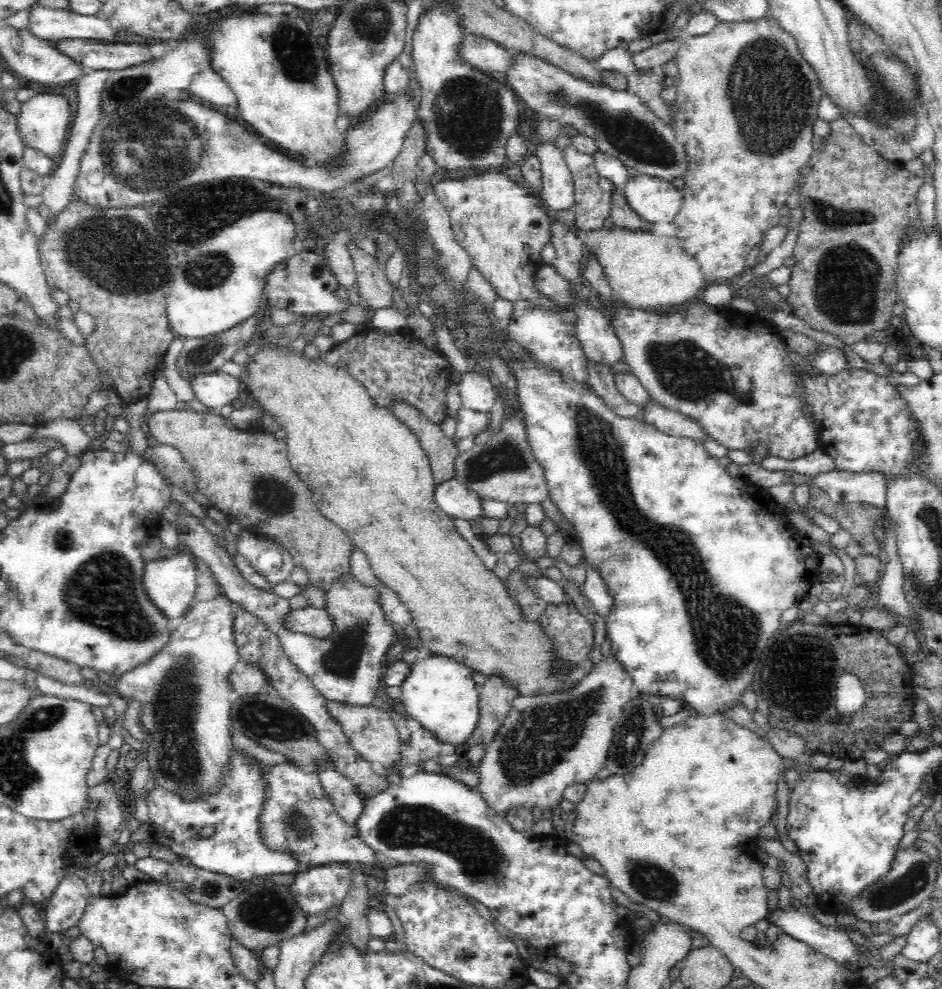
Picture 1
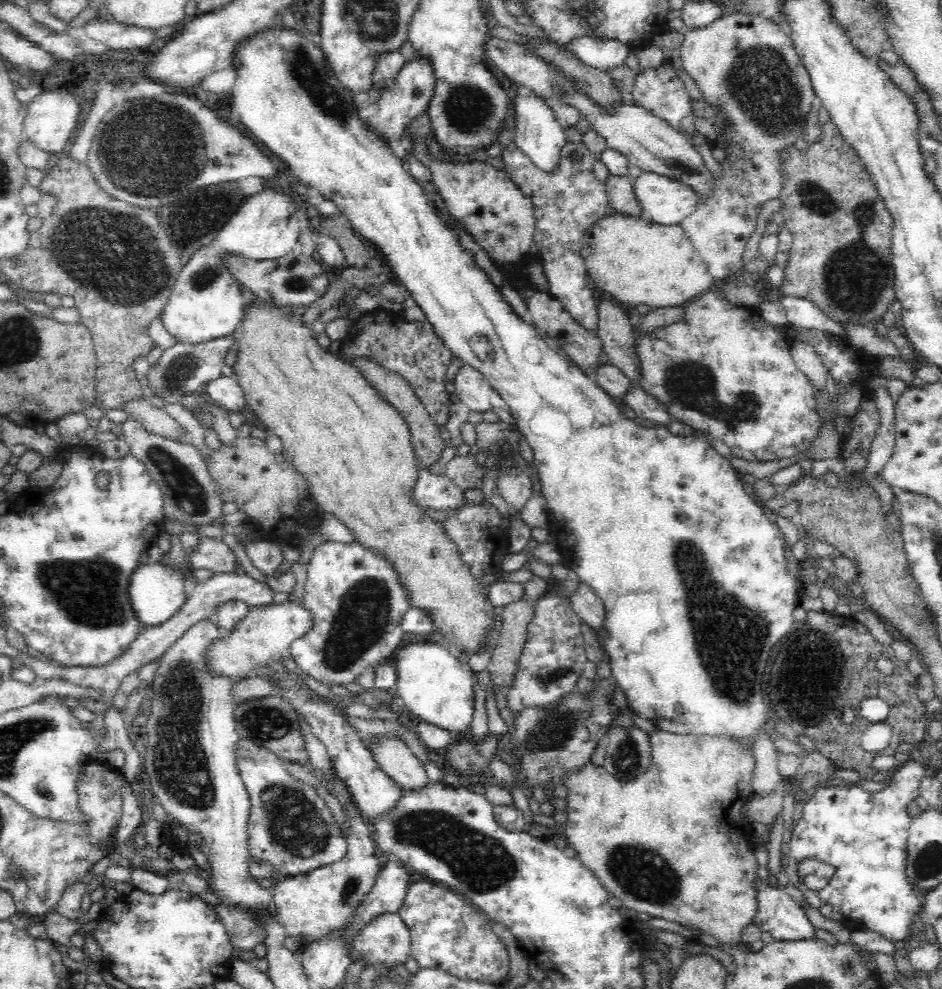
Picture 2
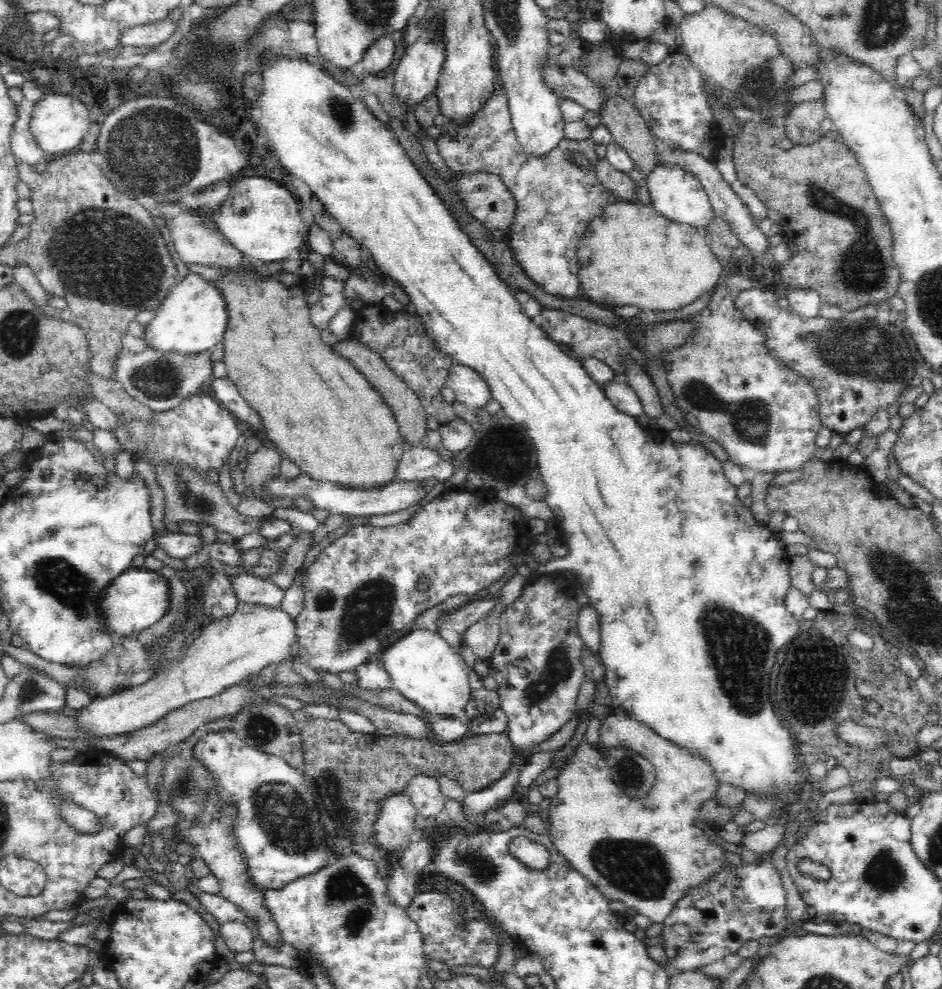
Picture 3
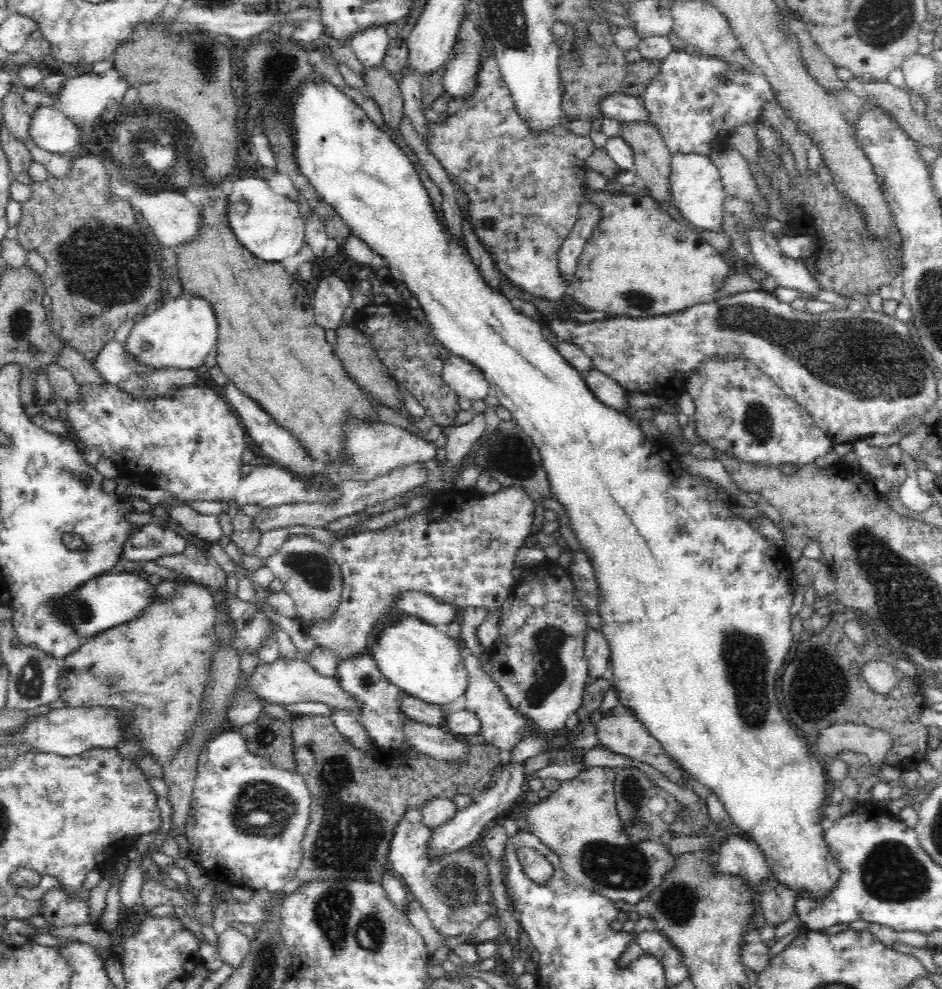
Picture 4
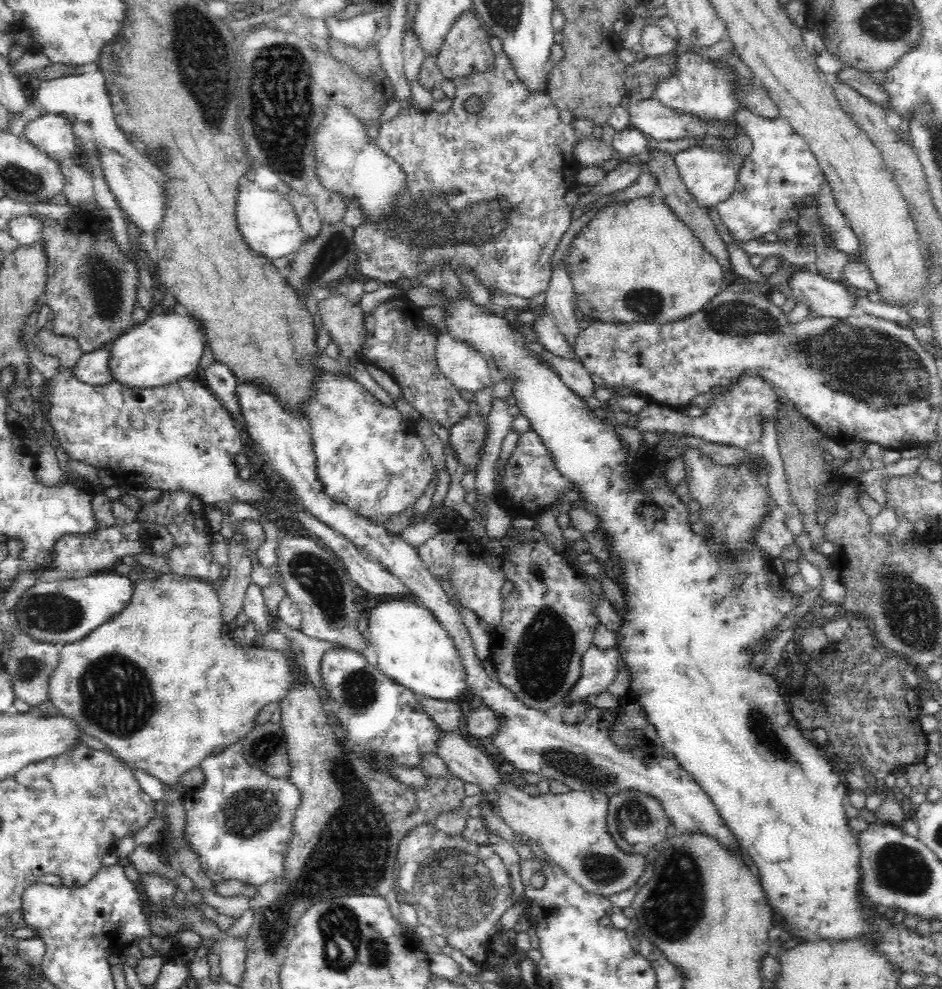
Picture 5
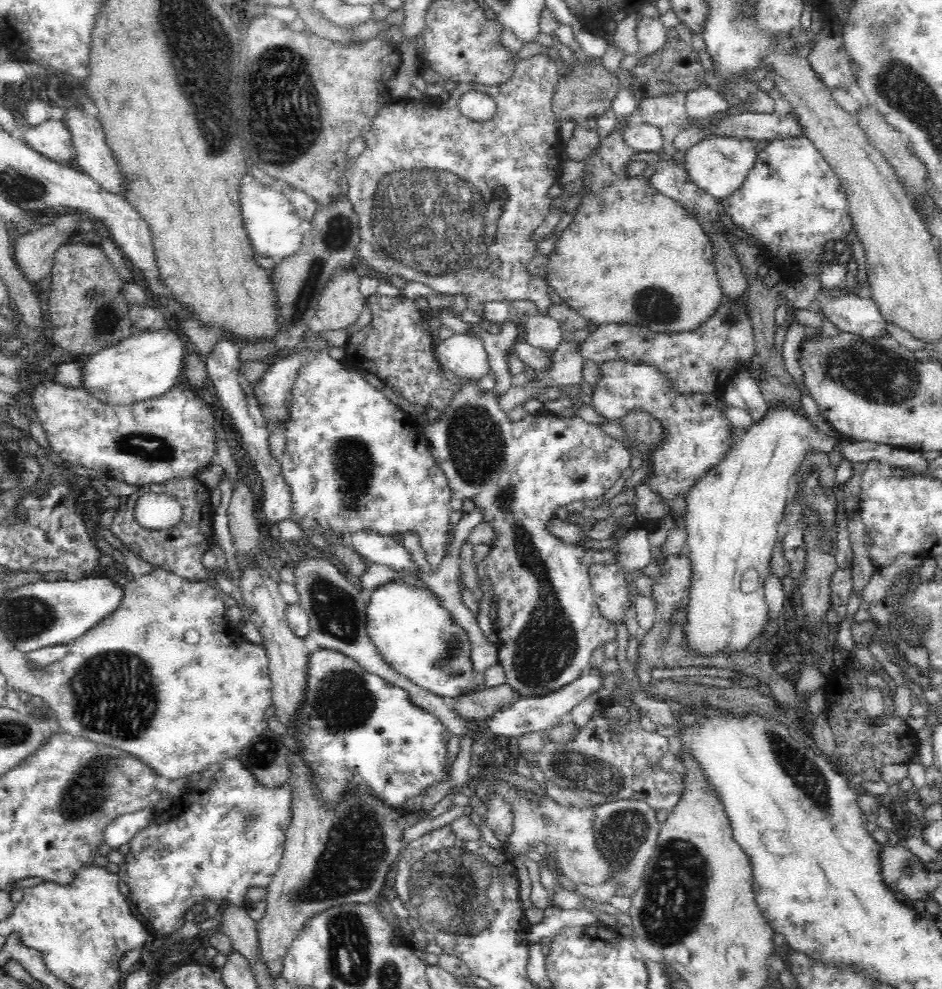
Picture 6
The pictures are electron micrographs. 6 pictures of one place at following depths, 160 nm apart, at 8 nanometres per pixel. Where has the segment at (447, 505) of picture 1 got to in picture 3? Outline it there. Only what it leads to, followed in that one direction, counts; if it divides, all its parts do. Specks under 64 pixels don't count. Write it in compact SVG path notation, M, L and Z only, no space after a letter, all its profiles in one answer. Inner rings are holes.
M301 473L296 478L289 480L282 476L268 482L268 489L280 498L304 496L305 502L314 504L318 510L327 510L332 514L348 514L350 516L373 516L374 514L390 514L412 508L420 504L428 490L422 481L393 481L383 488L370 488L370 490L345 490L332 482L316 482L307 474Z

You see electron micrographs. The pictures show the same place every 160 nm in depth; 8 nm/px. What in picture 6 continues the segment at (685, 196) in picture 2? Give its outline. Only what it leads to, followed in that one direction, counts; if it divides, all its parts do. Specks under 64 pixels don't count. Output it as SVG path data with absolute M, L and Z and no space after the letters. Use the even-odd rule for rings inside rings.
M725 136L706 137L686 151L683 167L692 184L696 184L704 194L712 196L714 200L721 201L740 188L747 172L754 164L756 153L750 140Z

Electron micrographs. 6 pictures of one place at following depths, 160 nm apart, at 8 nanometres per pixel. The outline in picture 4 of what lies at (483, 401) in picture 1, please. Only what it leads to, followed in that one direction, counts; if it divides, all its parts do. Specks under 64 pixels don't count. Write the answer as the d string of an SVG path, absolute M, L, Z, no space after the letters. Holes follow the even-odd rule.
M451 355L446 358L442 370L444 383L458 395L472 402L486 399L489 385L482 372L462 358Z

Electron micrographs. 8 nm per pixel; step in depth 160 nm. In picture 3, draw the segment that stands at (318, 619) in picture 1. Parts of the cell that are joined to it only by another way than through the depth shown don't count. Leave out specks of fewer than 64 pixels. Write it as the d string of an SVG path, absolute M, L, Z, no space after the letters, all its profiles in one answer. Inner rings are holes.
M240 601L232 616L206 625L200 637L188 645L182 658L168 662L156 676L142 684L107 697L94 698L88 706L79 710L76 719L80 721L82 731L92 735L122 734L144 728L189 702L216 696L232 685L246 681L250 676L259 676L266 666L286 660L296 635L296 621L282 608L269 608Z

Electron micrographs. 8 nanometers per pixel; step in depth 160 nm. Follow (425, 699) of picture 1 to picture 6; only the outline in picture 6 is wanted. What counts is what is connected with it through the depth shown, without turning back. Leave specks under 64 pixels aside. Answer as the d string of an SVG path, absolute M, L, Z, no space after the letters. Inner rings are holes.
M389 581L372 591L366 614L366 628L370 640L375 644L384 662L394 669L396 674L449 702L469 693L474 672L468 637L462 628L455 625L449 611L434 599L434 593L412 585Z

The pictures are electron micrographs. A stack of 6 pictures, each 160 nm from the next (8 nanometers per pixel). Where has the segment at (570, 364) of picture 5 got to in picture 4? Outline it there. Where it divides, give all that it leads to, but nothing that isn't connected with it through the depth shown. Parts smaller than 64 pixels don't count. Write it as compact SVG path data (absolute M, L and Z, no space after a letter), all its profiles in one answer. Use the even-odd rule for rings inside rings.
M598 369L588 370L588 372L582 373L582 376L598 401L617 411L628 412L632 410L630 402L626 398L627 389L623 388L616 380L605 376Z

